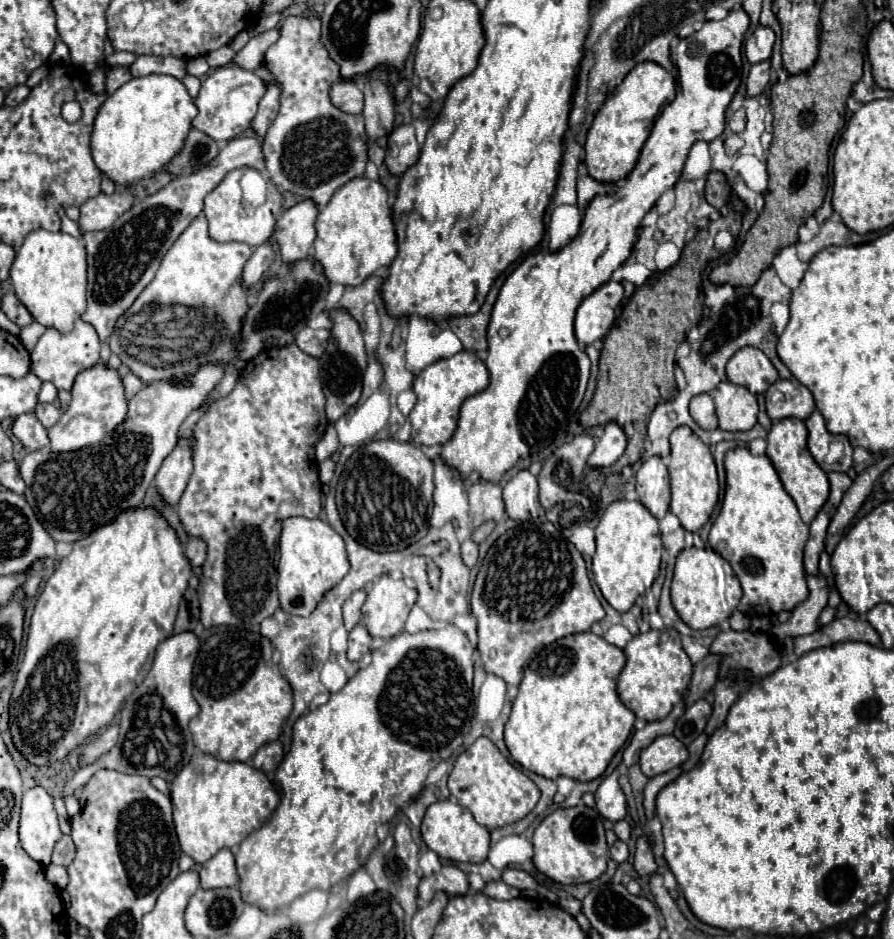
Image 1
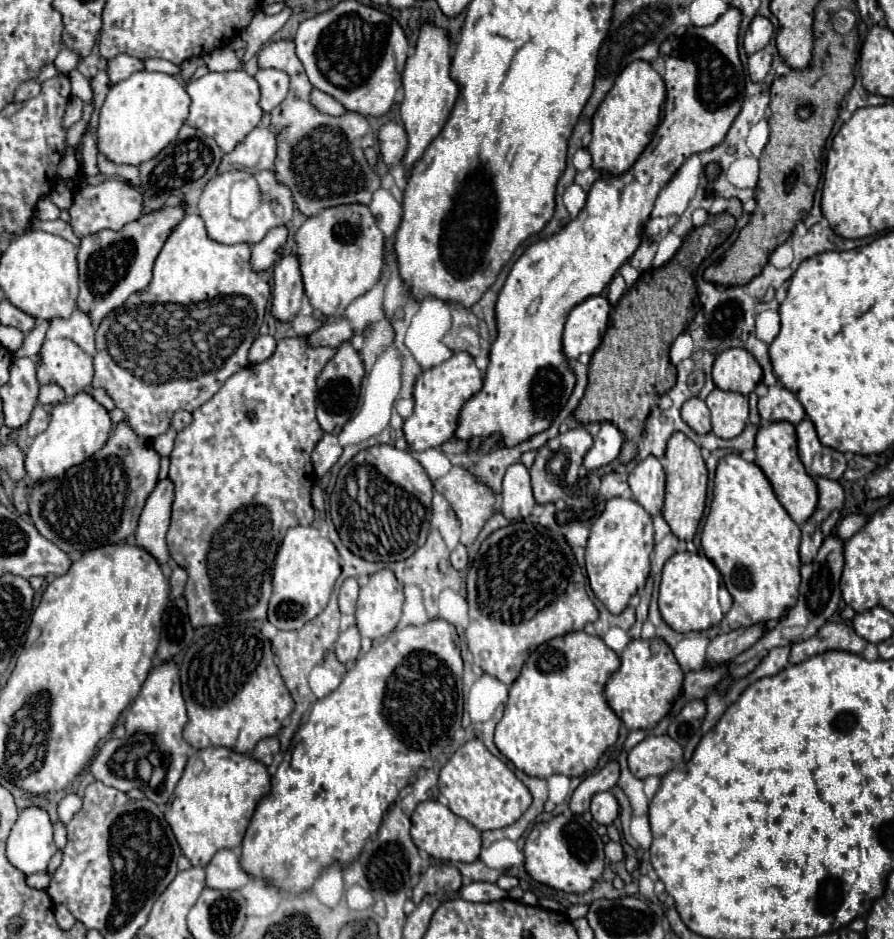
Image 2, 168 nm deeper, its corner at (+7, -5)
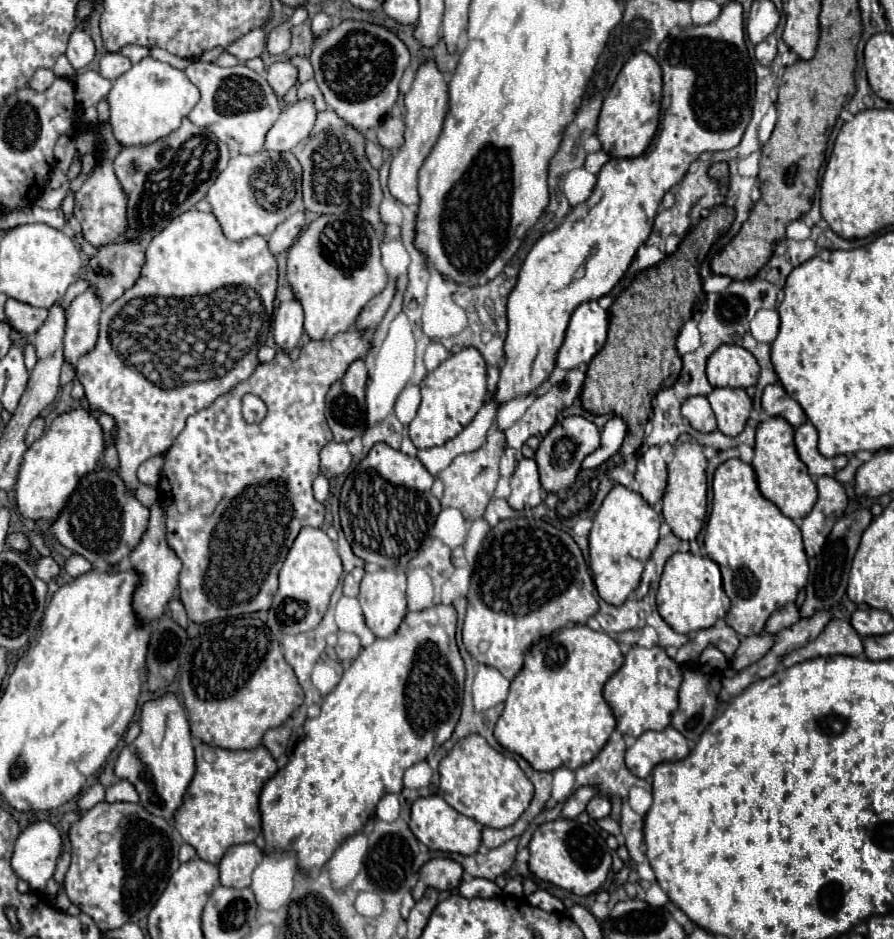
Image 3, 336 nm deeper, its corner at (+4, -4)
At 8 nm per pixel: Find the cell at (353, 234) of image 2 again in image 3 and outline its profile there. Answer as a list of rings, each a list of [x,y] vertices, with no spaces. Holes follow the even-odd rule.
[[[325,214],[313,220],[305,230],[301,230],[299,240],[289,248],[287,282],[293,294],[301,300],[301,306],[305,310],[305,332],[309,334],[309,338],[329,340],[339,332],[347,332],[355,324],[363,306],[387,286],[387,274],[381,266],[379,246],[381,246],[379,234],[361,216]]]

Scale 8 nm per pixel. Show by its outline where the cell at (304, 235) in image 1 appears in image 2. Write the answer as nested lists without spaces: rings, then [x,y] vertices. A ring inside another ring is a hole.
[[[296,255],[282,257],[274,269],[272,291],[272,315],[280,323],[290,323],[300,313],[300,301],[304,297],[304,283],[300,277],[300,265]]]

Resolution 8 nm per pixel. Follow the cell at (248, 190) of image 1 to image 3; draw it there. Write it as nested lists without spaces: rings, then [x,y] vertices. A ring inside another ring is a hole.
[[[291,152],[235,156],[209,188],[205,200],[211,204],[211,210],[229,240],[239,242],[255,234],[267,238],[287,216],[303,210],[299,162]]]

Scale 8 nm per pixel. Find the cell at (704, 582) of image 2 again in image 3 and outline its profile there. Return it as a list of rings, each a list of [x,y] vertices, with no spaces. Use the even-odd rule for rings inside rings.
[[[677,552],[667,560],[661,576],[661,584],[657,592],[659,614],[679,634],[711,628],[719,618],[726,616],[731,605],[722,583],[721,570],[711,558],[695,556],[691,552],[687,554]]]

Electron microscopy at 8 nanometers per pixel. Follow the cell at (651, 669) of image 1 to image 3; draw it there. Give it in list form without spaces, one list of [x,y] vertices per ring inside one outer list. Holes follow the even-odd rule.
[[[659,644],[653,648],[633,646],[627,652],[621,670],[617,670],[607,680],[605,690],[603,690],[603,696],[617,718],[617,730],[621,734],[641,736],[647,730],[667,728],[679,704],[677,692],[679,692],[681,682],[683,682],[683,668],[679,662],[667,656],[663,646]]]

